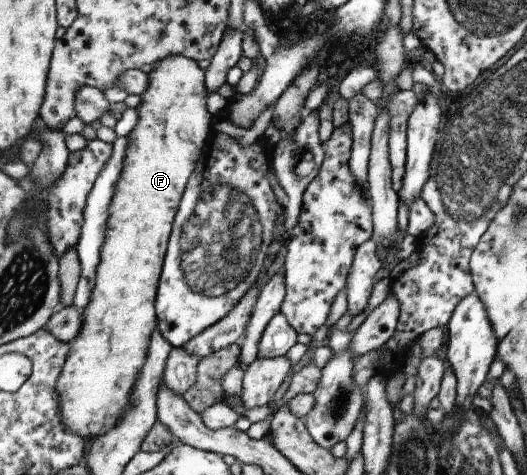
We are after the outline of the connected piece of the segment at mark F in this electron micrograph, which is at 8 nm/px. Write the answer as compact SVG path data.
M169 54L154 64L154 70L148 73L148 88L143 91L135 109L138 121L127 135L129 145L123 173L110 205L108 228L101 248L101 263L92 298L89 305L81 309L84 322L81 331L69 343L68 360L56 385L64 426L89 443L111 431L130 409L141 370L148 362L152 335L158 329L156 299L174 219L213 132L213 115L207 109L207 70L196 59L183 54Z

